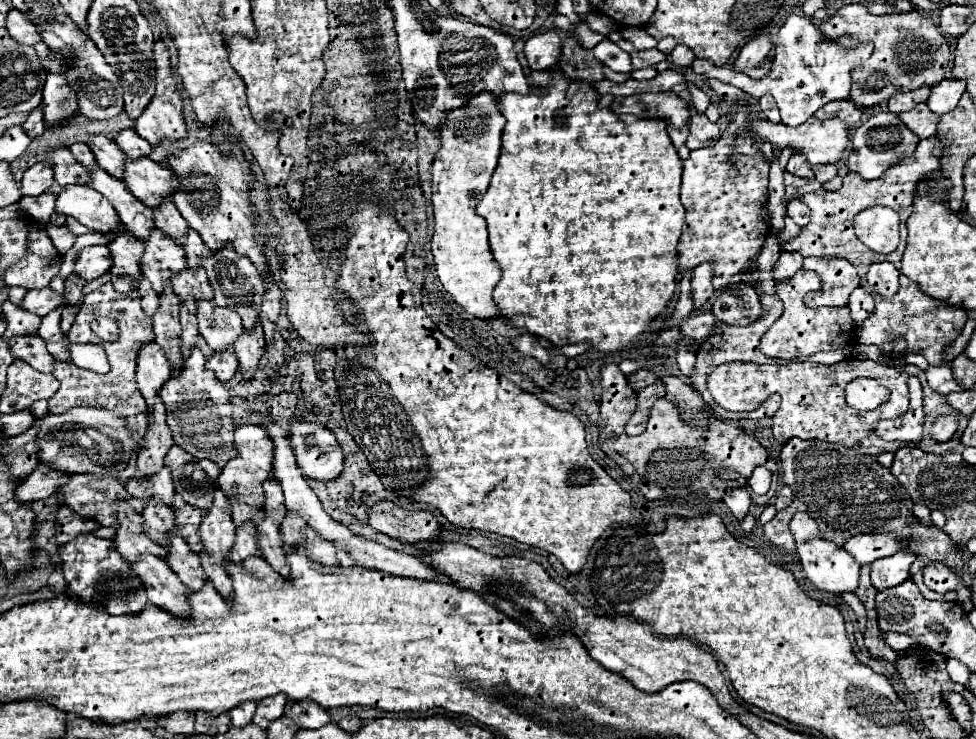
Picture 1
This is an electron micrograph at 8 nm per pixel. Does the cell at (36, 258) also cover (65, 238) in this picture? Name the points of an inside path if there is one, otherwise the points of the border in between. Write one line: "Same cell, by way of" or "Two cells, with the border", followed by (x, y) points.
Two cells, with the border (46, 225), (47, 234), (49, 235), (50, 241), (52, 241), (53, 246), (55, 246), (55, 248), (58, 250), (58, 253), (62, 255)

